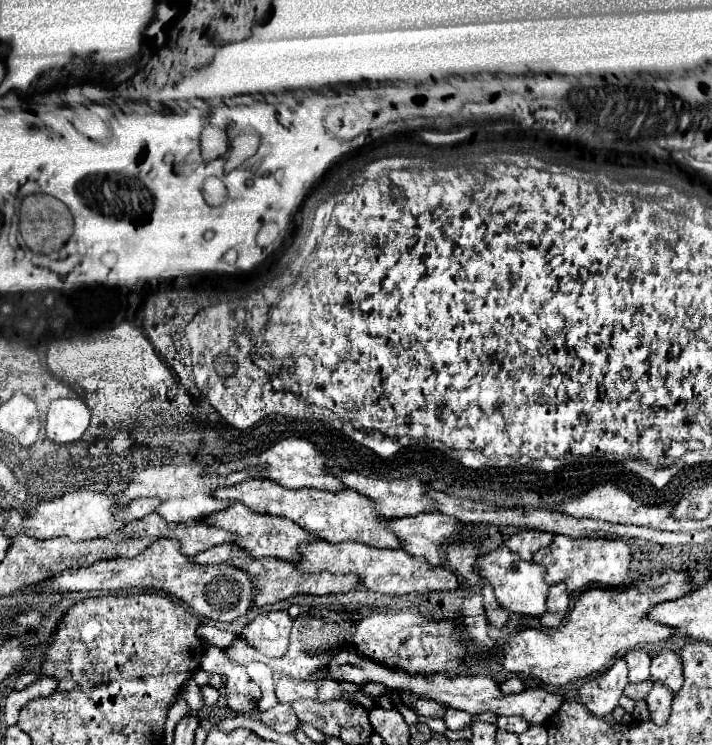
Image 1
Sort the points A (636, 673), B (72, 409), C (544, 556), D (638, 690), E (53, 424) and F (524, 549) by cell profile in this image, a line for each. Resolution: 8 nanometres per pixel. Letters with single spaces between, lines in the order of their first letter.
A
B E
C
D
F

